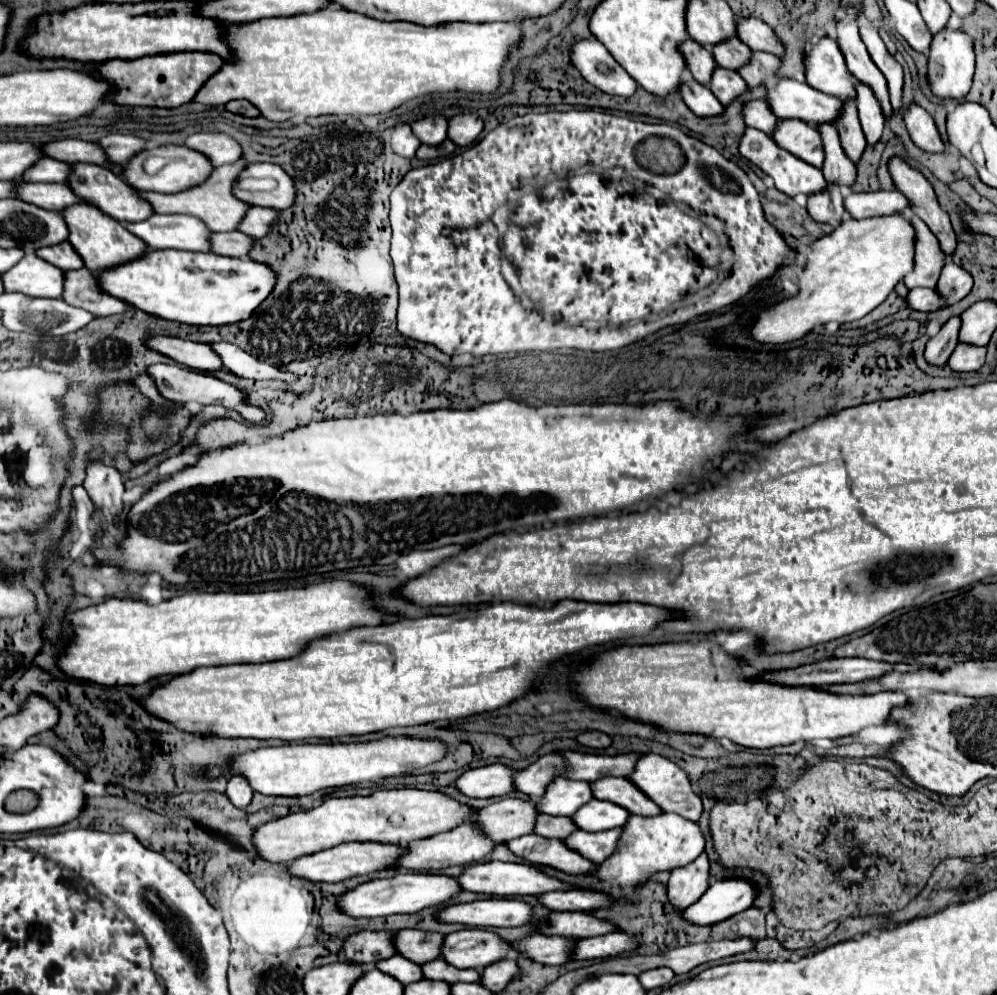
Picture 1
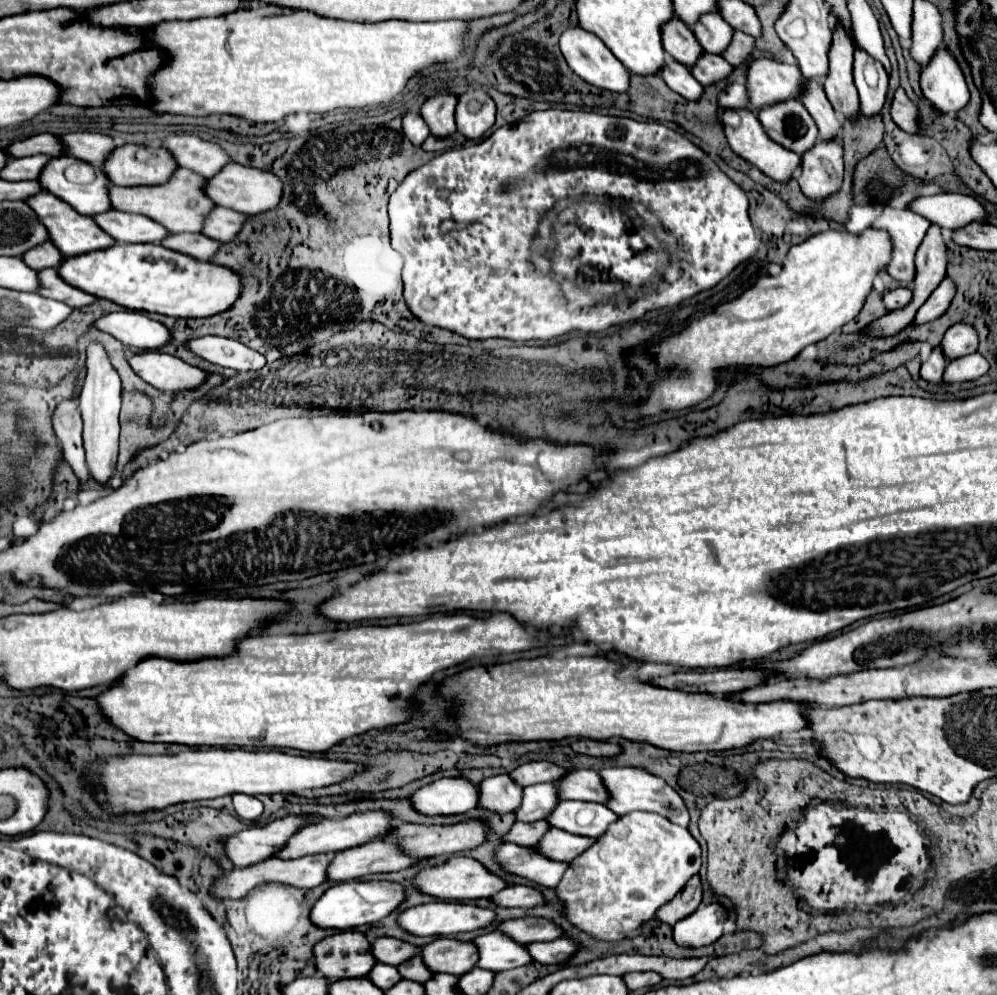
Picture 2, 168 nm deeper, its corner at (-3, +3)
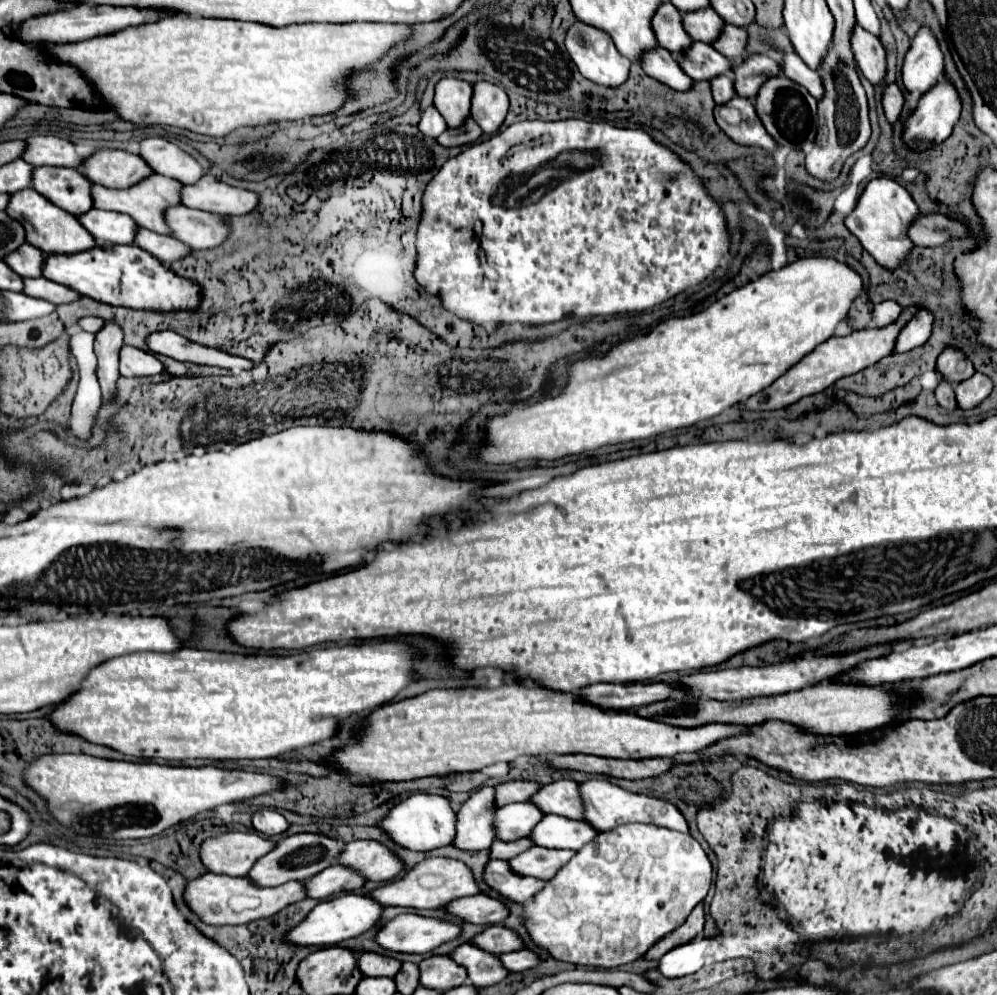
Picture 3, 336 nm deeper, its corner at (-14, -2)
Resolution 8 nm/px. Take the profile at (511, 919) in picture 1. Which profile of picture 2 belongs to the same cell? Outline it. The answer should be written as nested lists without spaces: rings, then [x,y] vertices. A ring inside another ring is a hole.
[[[431,902],[407,908],[397,916],[397,924],[403,932],[413,936],[451,936],[485,928],[493,918],[493,910],[487,908],[459,902]]]

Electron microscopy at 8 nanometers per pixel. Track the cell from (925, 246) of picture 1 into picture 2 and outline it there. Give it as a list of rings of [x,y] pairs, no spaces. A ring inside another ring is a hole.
[[[887,206],[871,228],[885,230],[891,236],[891,264],[887,264],[887,274],[903,284],[911,284],[915,276],[915,252],[927,234],[929,220],[907,210]]]

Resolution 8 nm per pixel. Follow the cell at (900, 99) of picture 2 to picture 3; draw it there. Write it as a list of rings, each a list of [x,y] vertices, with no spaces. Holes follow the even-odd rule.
[[[892,83],[892,85],[886,87],[884,97],[882,97],[882,105],[884,105],[888,121],[896,123],[900,119],[902,107],[904,107],[904,95],[902,95],[902,91],[900,91],[900,87],[896,83]]]

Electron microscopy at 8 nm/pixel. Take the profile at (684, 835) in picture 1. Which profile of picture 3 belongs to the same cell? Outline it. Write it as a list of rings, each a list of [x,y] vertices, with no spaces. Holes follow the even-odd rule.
[[[630,823],[600,833],[584,845],[548,885],[524,907],[526,927],[536,945],[546,947],[556,959],[612,969],[640,959],[658,937],[674,931],[700,903],[712,881],[712,863],[690,833],[668,827]]]

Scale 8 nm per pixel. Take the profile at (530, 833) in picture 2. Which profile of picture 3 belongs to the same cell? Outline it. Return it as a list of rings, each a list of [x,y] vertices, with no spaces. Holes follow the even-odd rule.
[[[530,837],[526,839],[516,839],[516,841],[494,841],[494,845],[490,847],[490,857],[492,859],[512,859],[518,853],[530,849],[534,843]]]

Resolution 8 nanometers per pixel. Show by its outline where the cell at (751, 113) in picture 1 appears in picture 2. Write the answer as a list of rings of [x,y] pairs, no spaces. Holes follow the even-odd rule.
[[[731,82],[725,90],[719,92],[719,104],[723,108],[749,108],[745,86],[739,82]]]

